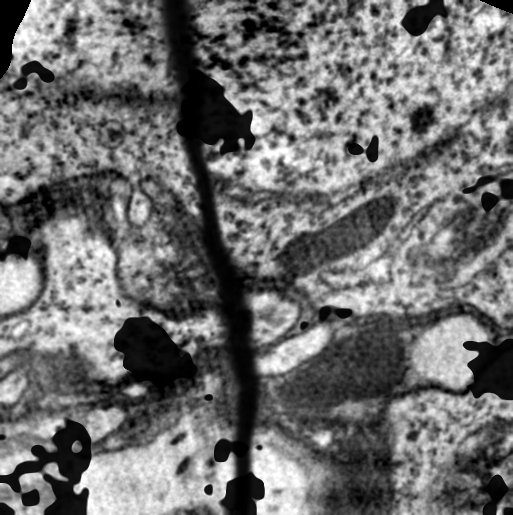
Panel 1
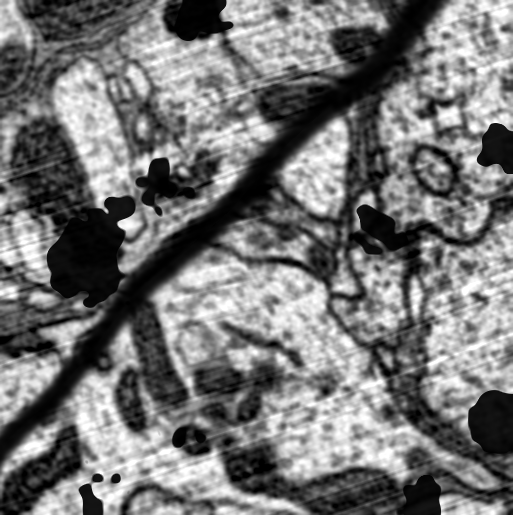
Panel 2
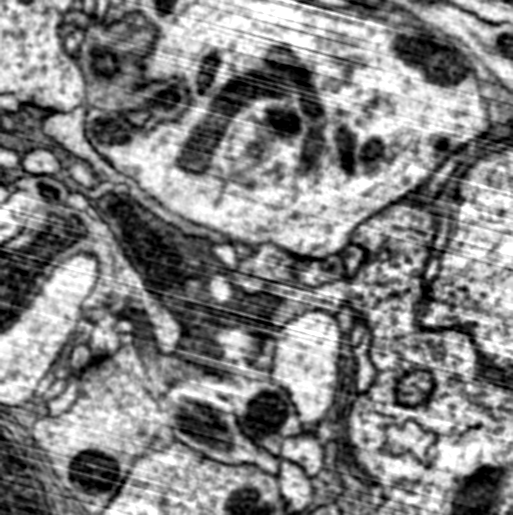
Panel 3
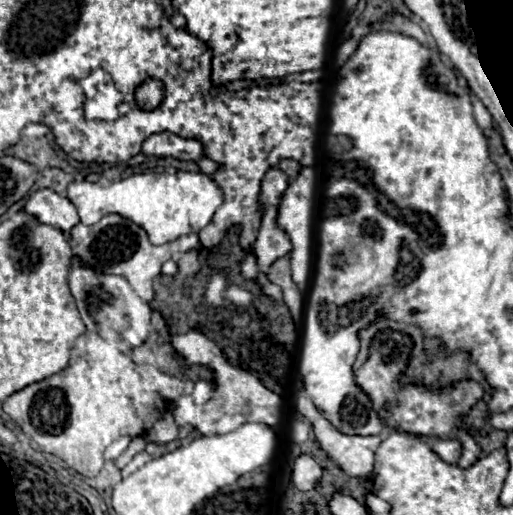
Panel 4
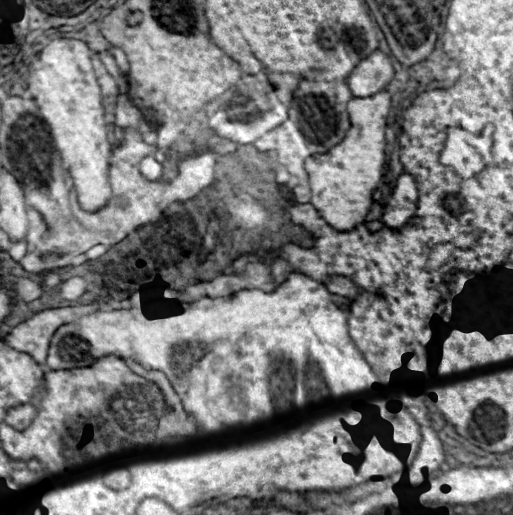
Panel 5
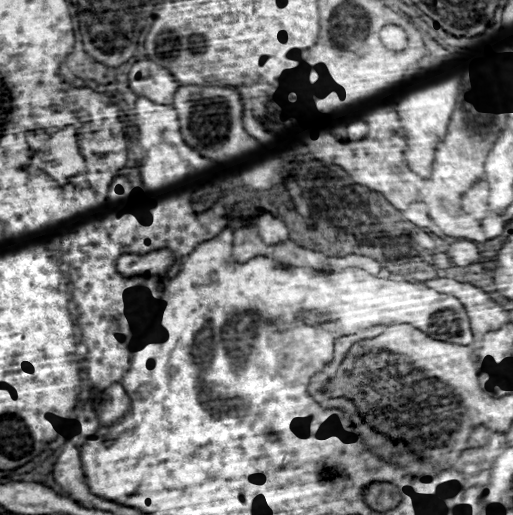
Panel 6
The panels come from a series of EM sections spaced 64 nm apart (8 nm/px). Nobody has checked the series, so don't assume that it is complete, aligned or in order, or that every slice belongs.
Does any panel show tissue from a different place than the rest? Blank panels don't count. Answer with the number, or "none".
1

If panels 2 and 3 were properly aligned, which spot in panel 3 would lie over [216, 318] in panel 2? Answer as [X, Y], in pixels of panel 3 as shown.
[259, 177]

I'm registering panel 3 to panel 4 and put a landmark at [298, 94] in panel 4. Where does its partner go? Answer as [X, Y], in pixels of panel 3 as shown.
[424, 248]

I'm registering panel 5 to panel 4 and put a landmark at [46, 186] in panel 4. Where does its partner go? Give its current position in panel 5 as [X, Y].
[394, 70]

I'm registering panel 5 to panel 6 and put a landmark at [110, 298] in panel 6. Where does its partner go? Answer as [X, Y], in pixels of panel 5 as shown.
[398, 330]

